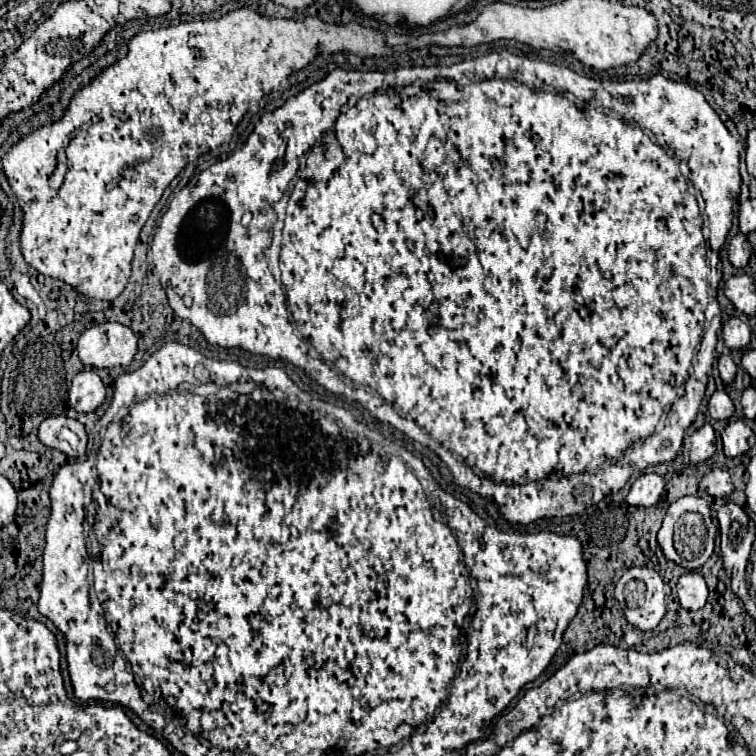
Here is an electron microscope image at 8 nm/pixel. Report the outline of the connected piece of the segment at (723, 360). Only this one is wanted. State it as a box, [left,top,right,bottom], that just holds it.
[718,355,736,385]

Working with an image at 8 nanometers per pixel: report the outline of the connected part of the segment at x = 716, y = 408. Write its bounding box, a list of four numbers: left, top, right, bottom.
[708,391,734,421]

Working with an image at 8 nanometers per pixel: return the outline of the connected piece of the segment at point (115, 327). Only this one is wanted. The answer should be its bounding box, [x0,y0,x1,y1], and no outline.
[78,323,138,369]

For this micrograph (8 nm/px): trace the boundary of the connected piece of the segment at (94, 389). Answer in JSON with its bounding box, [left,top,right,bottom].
[70,369,106,413]

